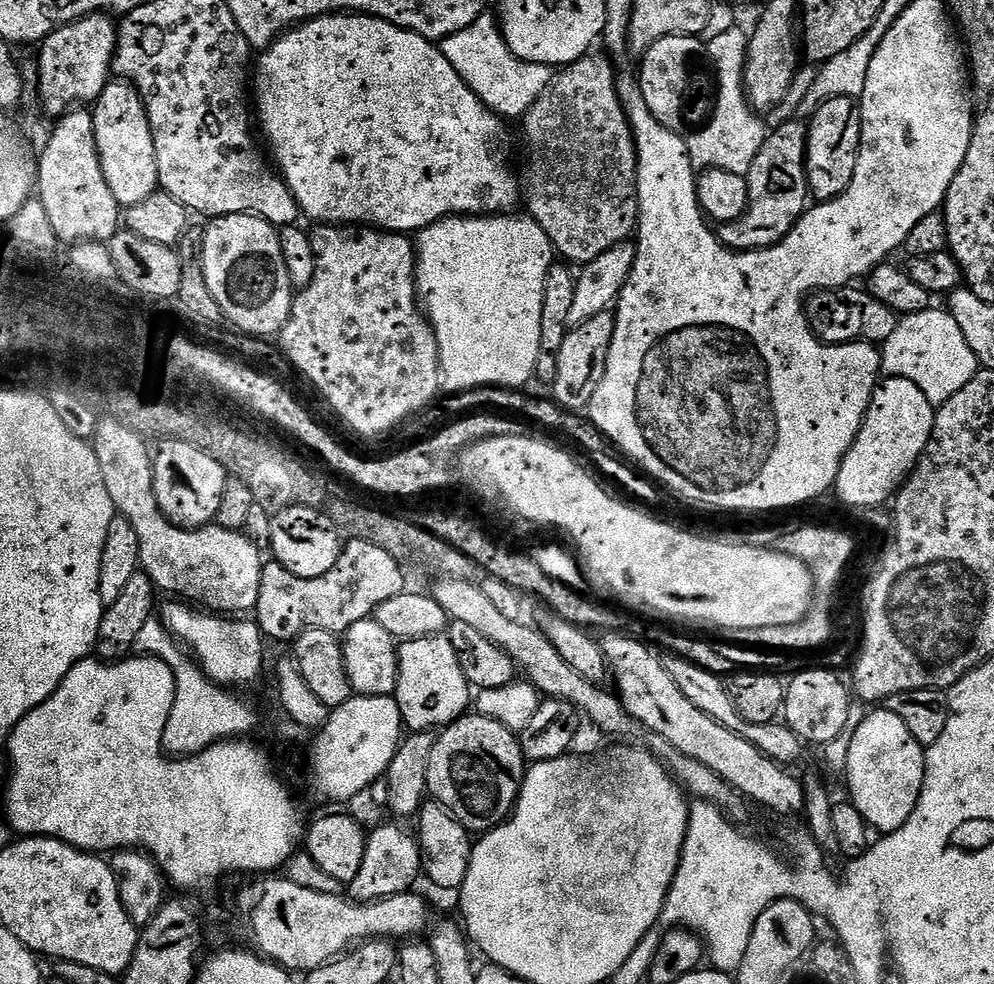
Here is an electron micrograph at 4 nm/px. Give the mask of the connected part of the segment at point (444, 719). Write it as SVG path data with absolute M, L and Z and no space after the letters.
M447 635L405 640L399 645L399 650L395 697L405 729L412 732L443 730L469 711L474 692L466 674L462 674L462 666L458 666L458 654L454 654L454 646Z

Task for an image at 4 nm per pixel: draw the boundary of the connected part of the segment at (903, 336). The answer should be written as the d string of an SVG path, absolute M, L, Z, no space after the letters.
M933 306L925 312L897 319L894 334L890 334L890 338L885 340L880 348L880 367L885 377L914 382L914 386L918 386L918 390L926 394L933 406L939 406L954 398L954 394L958 394L958 390L962 390L962 386L966 386L966 382L976 376L978 361L974 350L970 350L970 342L966 342L965 336L962 335L958 322L954 322L952 315L943 307Z

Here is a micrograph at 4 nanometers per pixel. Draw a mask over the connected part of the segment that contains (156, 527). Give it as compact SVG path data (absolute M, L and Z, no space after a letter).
M101 419L96 428L94 447L98 466L102 466L102 478L106 478L110 502L114 502L117 513L126 517L130 526L134 526L134 534L138 534L140 543L140 568L152 579L157 589L161 593L173 592L176 595L173 597L183 598L216 614L251 613L258 602L258 586L262 586L262 570L265 566L265 561L260 560L261 549L253 540L248 539L243 531L222 528L215 522L207 528L179 528L177 524L170 523L158 506L158 498L154 498L153 449L145 437L138 435L133 428L127 428L121 420Z

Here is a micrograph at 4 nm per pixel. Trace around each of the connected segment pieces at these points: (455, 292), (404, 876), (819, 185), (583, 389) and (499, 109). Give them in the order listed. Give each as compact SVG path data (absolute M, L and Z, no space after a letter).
M481 214L479 216L448 216L444 220L434 222L429 228L422 229L415 237L416 246L416 290L419 303L426 313L428 323L431 324L438 350L440 351L440 375L442 388L445 393L455 394L467 392L469 388L514 388L525 387L524 383L530 381L536 374L536 363L542 351L546 337L542 334L542 302L546 290L546 274L554 263L554 249L550 238L546 238L546 230L538 226L538 222L527 214Z
M384 822L368 832L366 858L356 877L346 885L346 892L357 904L369 904L375 900L385 900L403 892L413 891L416 879L421 879L420 842L415 835L407 832L400 822Z
M834 98L812 113L808 124L808 148L804 152L804 169L808 172L811 195L820 202L842 195L850 186L850 178L854 178L859 153L860 106L856 100Z
M607 311L590 318L590 322L582 322L582 326L564 333L559 341L560 348L555 349L556 378L550 384L551 399L560 407L580 414L592 403L594 390L598 390L598 382L602 382L602 374L606 370L606 358L610 354L610 342L614 338L615 325L615 315Z
M492 14L479 16L473 24L442 41L444 57L454 70L470 86L470 90L483 104L501 118L523 117L530 106L550 86L554 75L547 64L535 64L518 58L504 41L497 17Z

